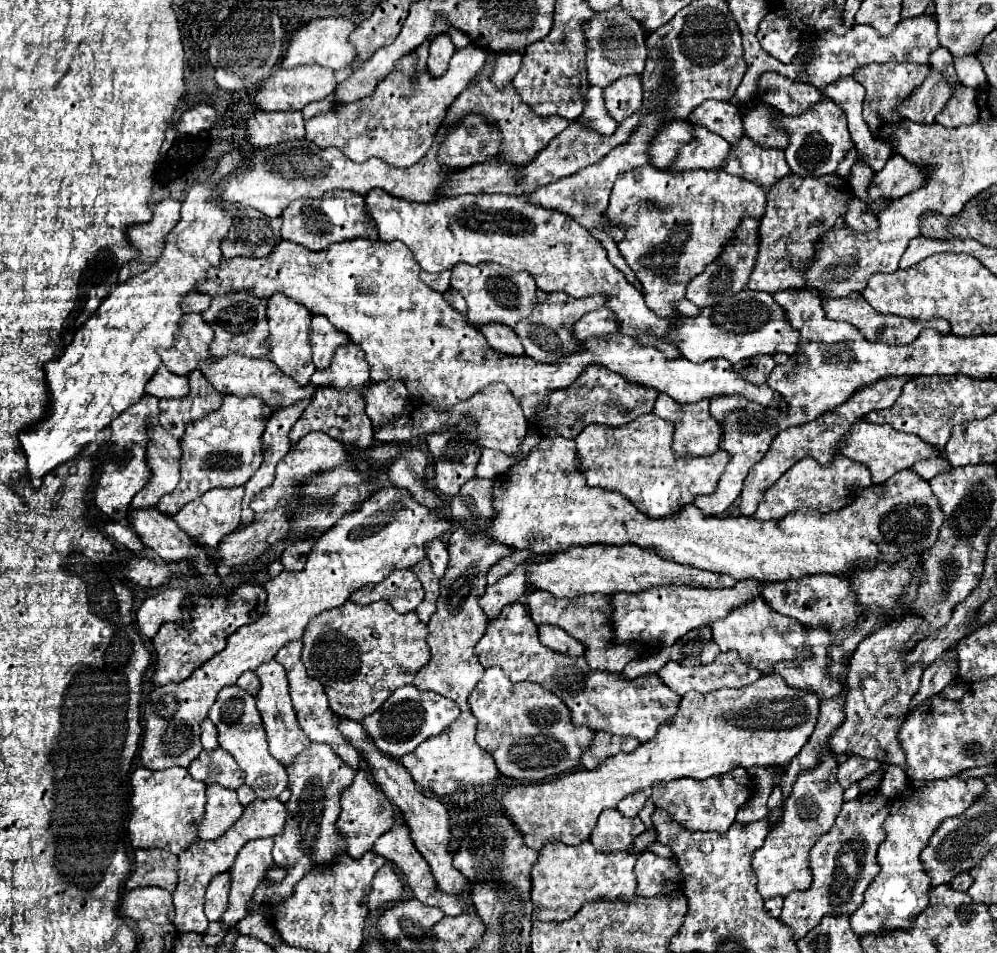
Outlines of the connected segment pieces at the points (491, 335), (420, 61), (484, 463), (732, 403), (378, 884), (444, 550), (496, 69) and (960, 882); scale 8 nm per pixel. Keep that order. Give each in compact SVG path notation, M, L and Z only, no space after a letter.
M484 325L482 327L482 335L486 337L488 345L492 349L496 349L498 353L508 353L508 355L514 355L514 357L526 355L522 345L520 345L520 339L506 325Z
M424 41L414 53L416 53L416 75L426 73L426 59L428 59L428 45L430 41Z
M482 449L478 467L476 467L476 477L486 477L486 479L494 479L496 475L508 471L516 461L520 461L520 457L510 457L504 453L500 453L498 449Z
M716 397L710 401L710 413L712 417L722 425L728 417L728 413L736 411L736 409L744 409L744 405L748 405L748 401L744 401L744 397Z
M386 863L374 877L372 881L372 893L364 899L364 903L370 909L378 909L382 903L386 901L396 901L400 899L402 893L402 883L398 879L398 875L392 871L392 865Z
M436 539L432 545L426 549L426 559L432 565L432 573L440 579L444 577L444 569L448 565L448 547L442 543L442 539Z
M494 53L490 73L490 81L494 83L494 87L504 89L504 85L508 85L512 77L520 71L520 65L522 65L520 53Z
M958 873L958 875L950 881L950 885L952 885L952 889L956 889L956 891L968 891L968 887L972 885L972 877L970 877L968 873Z

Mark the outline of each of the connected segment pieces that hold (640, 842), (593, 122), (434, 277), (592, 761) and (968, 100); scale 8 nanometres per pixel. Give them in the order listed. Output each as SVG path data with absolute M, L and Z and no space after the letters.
M644 831L636 841L634 841L634 845L632 845L632 849L630 849L630 853L642 853L652 841L656 841L656 833L654 831Z
M590 87L590 91L586 93L586 107L584 107L584 119L588 123L588 127L592 127L594 131L602 133L602 135L612 135L618 127L618 123L608 115L606 107L604 107L604 91Z
M422 271L420 279L438 293L444 293L450 287L450 271L442 271L442 273L424 273Z
M598 731L594 735L594 741L592 741L592 747L590 751L586 751L582 755L582 765L590 771L598 769L598 765L602 761L606 761L608 757L614 757L618 753L630 753L638 747L640 743L636 743L636 739L632 737L616 737L616 735L608 735L604 731Z
M960 85L960 89L954 91L952 101L948 101L944 111L936 117L936 123L944 125L948 129L956 129L960 125L976 123L976 117L980 113L976 99L978 99L978 91L976 89Z

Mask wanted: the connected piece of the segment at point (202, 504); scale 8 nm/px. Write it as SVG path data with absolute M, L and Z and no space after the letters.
M230 487L230 489L212 489L208 493L204 493L202 497L198 497L196 501L184 505L180 509L180 513L174 515L174 521L180 525L180 529L184 529L184 533L188 533L192 539L196 539L198 543L202 543L208 549L218 549L222 537L226 537L226 533L232 533L238 525L240 525L240 503L244 497L244 489L242 487Z

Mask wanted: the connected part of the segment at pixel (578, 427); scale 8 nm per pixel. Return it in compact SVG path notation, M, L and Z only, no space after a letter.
M590 365L584 373L564 389L556 389L550 395L548 405L538 407L538 431L542 435L562 435L574 439L586 425L598 423L608 427L618 427L634 421L636 417L650 413L654 407L658 393L656 389L644 389L642 385L632 385L624 381L618 373L608 373L608 369L600 369L598 365Z

